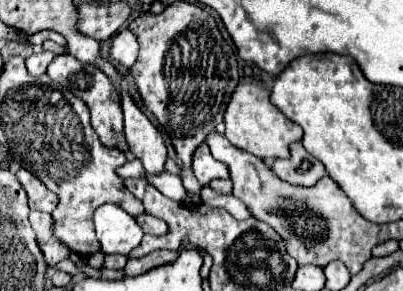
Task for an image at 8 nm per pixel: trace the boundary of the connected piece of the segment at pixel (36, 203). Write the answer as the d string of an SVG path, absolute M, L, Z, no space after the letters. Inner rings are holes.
M18 169L16 173L20 185L24 187L24 191L28 193L28 205L32 211L46 211L46 213L52 213L58 205L58 197L44 187L44 183L34 177L32 173L28 173L26 169Z

